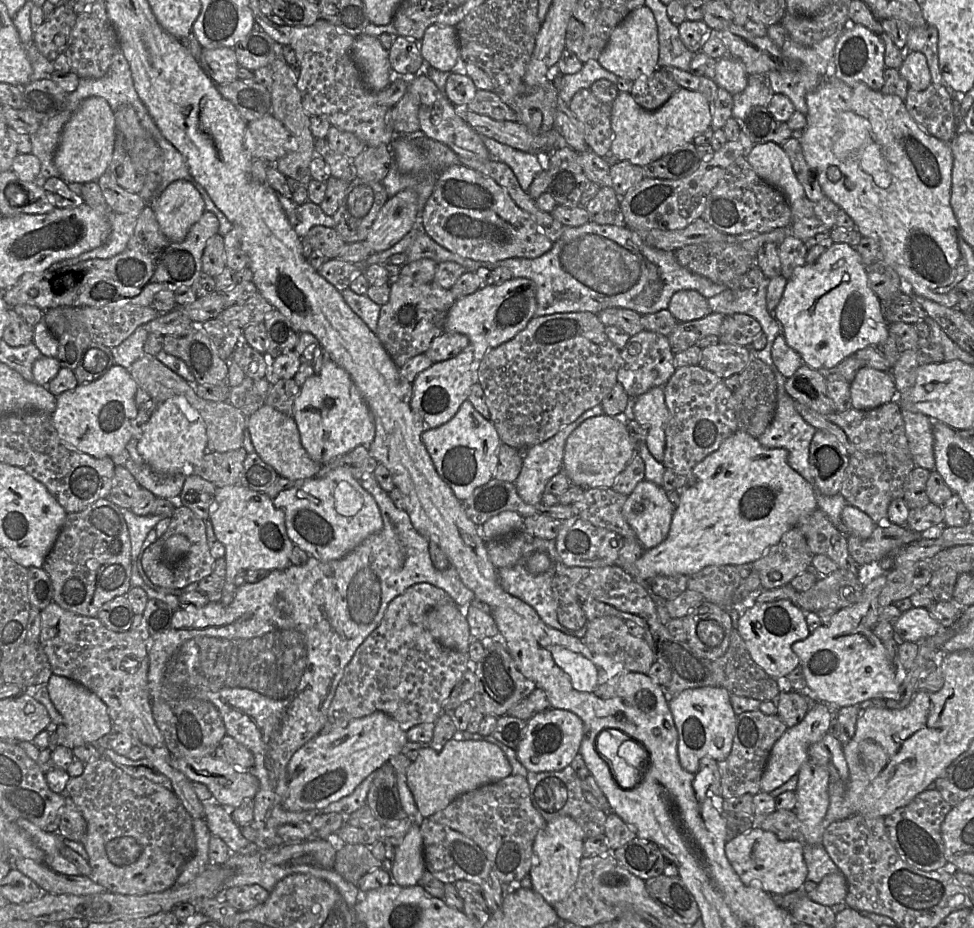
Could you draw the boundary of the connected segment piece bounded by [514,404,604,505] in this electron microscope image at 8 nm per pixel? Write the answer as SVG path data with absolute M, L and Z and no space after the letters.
M601 404L585 411L553 437L531 446L523 454L522 469L514 482L519 497L527 504L541 503L547 482L563 470L563 456L569 435L586 419L604 414Z

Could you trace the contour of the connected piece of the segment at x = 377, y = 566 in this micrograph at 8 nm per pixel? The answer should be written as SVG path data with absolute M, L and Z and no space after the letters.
M374 474L368 476L363 476L360 480L362 487L374 498L376 501L381 517L383 520L383 528L366 538L360 545L358 545L353 551L345 555L341 559L322 562L313 556L309 556L307 562L302 566L290 565L284 570L270 571L266 578L260 580L256 583L244 583L243 585L236 588L235 596L233 601L228 605L223 605L221 601L219 602L209 602L207 605L201 608L178 608L173 610L173 616L169 627L160 634L155 634L149 636L146 640L148 645L148 659L149 659L149 669L148 669L148 687L151 699L152 698L195 698L200 700L206 700L211 702L218 709L224 725L226 734L234 738L239 744L245 746L254 755L254 765L251 770L249 770L254 776L257 777L259 781L259 789L254 797L254 818L251 823L251 827L256 833L256 840L254 842L249 842L241 833L240 827L234 822L232 816L227 814L223 809L223 806L218 804L212 798L206 801L201 801L204 806L204 820L208 826L211 835L220 838L228 846L231 854L228 860L225 862L224 867L229 871L229 877L225 881L225 889L229 889L235 886L250 886L259 885L265 888L268 892L271 892L275 885L288 875L302 873L309 874L311 876L320 878L332 884L338 892L343 896L349 909L353 911L355 905L358 903L361 897L361 891L357 888L355 884L346 881L339 873L332 869L324 869L322 867L313 865L295 865L291 866L285 865L273 865L265 866L261 862L260 856L262 850L270 849L274 846L281 845L284 840L278 835L277 829L279 826L288 823L298 823L298 822L311 822L312 819L317 814L326 814L331 812L337 812L342 814L344 817L355 812L357 809L366 805L366 798L369 792L369 788L376 776L376 770L370 773L356 788L355 790L345 797L329 804L327 807L320 810L306 810L306 811L289 811L283 807L283 801L288 790L288 775L287 775L287 765L290 761L292 755L300 749L306 742L318 735L327 721L327 712L331 701L335 695L337 686L343 676L344 669L351 661L357 648L363 643L363 641L378 627L380 624L384 613L388 607L388 604L396 596L402 594L407 588L418 584L418 583L429 583L438 588L444 590L456 603L458 607L468 607L470 603L475 599L474 593L467 588L462 582L457 570L454 566L450 566L445 570L438 570L432 564L432 560L429 554L429 541L423 535L418 533L418 531L413 527L409 515L406 511L398 509L392 502L389 494L384 491L378 482L376 481Z

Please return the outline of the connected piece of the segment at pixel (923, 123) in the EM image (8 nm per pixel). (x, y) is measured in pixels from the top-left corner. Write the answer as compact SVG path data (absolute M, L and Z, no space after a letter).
M929 85L925 90L908 89L906 108L913 120L928 134L951 143L957 135L952 94L944 85Z

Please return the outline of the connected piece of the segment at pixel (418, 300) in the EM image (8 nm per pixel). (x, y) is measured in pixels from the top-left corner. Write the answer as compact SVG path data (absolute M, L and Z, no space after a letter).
M401 278L390 284L390 298L381 306L376 336L397 367L400 368L409 359L425 353L432 341L444 332L447 314L455 301L450 289L443 289L434 282L414 283L409 278Z

